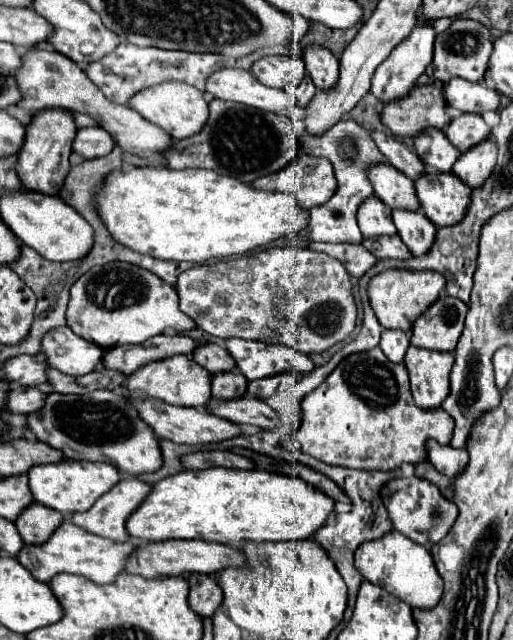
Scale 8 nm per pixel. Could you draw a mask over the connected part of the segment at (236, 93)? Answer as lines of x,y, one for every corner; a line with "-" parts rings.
220,68
206,80
206,92
212,98
232,100
266,112
278,112
288,104
288,94
260,84
248,70

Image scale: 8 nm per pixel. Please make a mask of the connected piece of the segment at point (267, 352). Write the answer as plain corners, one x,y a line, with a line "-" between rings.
230,338
226,340
226,350
236,362
236,368
248,378
266,378
284,370
292,370
296,374
306,374
314,368
312,360
306,354
292,350
282,344
266,344
260,340
244,340

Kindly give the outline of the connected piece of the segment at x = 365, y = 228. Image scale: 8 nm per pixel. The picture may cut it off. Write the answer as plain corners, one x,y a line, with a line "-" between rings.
370,196
362,202
362,206
356,212
358,226
364,234
364,238
374,238
380,234
394,234
396,226
390,218
390,208
376,196

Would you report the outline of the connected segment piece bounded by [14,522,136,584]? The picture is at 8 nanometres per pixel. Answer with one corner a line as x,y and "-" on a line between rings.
62,522
46,542
24,544
14,558
32,574
32,578
38,578
40,582
50,582
56,574
68,572
68,574
84,576
96,584
108,584
124,570
124,560
134,548
136,548
136,542
118,544
114,540
90,534
74,526
72,522

